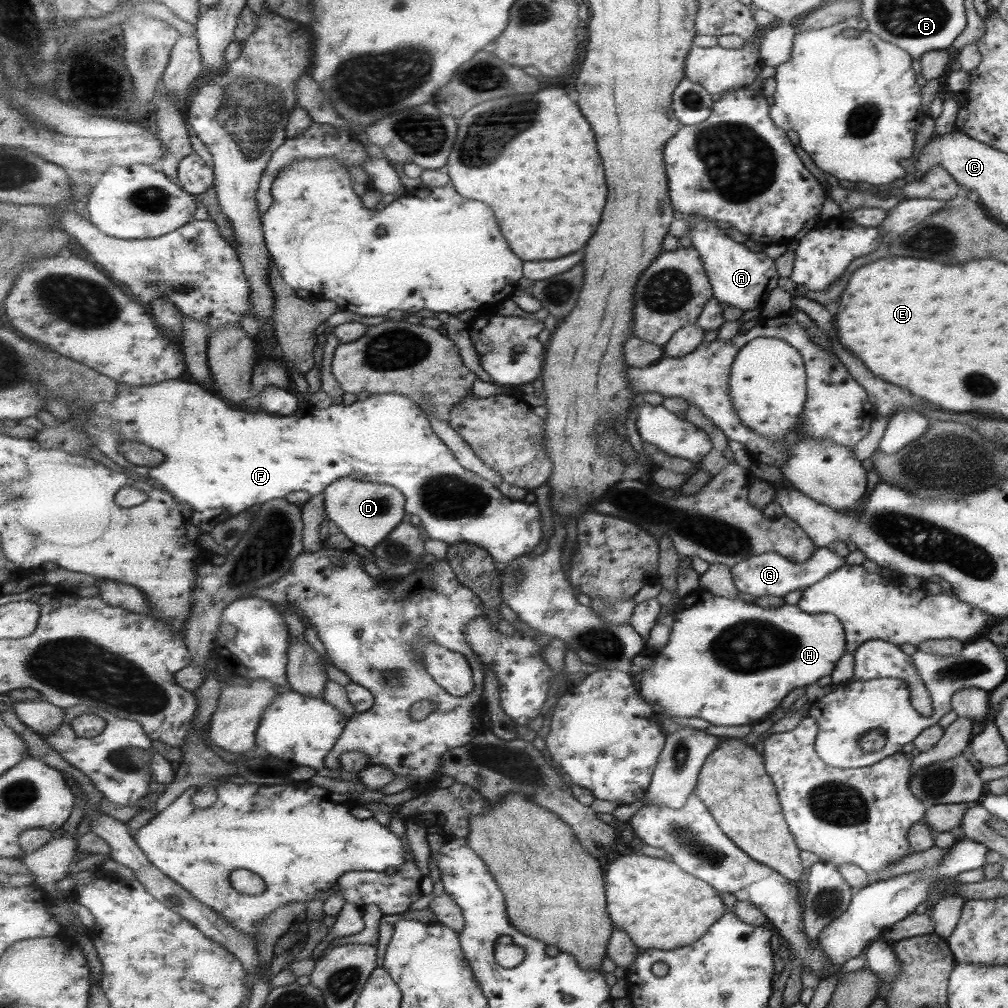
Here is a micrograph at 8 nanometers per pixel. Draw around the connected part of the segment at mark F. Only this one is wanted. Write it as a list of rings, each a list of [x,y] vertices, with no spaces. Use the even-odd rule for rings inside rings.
[[[181,380],[137,387],[119,383],[118,398],[113,402],[93,405],[87,421],[81,424],[90,434],[94,445],[121,467],[161,482],[171,478],[171,488],[167,488],[167,492],[193,506],[195,514],[191,516],[191,522],[205,532],[211,532],[217,524],[229,520],[253,504],[263,504],[277,498],[286,499],[298,491],[318,496],[338,478],[351,476],[355,480],[399,488],[399,492],[405,496],[405,512],[413,515],[421,530],[426,531],[431,539],[442,540],[450,545],[459,542],[480,545],[490,551],[500,572],[504,572],[515,559],[535,550],[543,540],[541,510],[537,503],[529,504],[524,500],[508,498],[491,482],[467,470],[433,431],[428,416],[425,416],[420,406],[397,392],[372,394],[350,405],[332,403],[320,410],[303,406],[295,415],[282,416],[255,408],[245,410],[236,407],[197,384]],[[124,440],[135,440],[165,452],[165,464],[151,470],[147,466],[133,465],[120,452]]]

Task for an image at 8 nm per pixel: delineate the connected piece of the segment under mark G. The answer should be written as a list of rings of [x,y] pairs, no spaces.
[[[816,546],[809,559],[803,562],[791,561],[779,553],[766,552],[762,555],[751,557],[732,568],[732,575],[740,592],[745,592],[753,597],[780,596],[788,592],[801,590],[818,583],[830,572],[837,570],[844,563],[844,558],[837,553],[830,552],[827,547]]]

